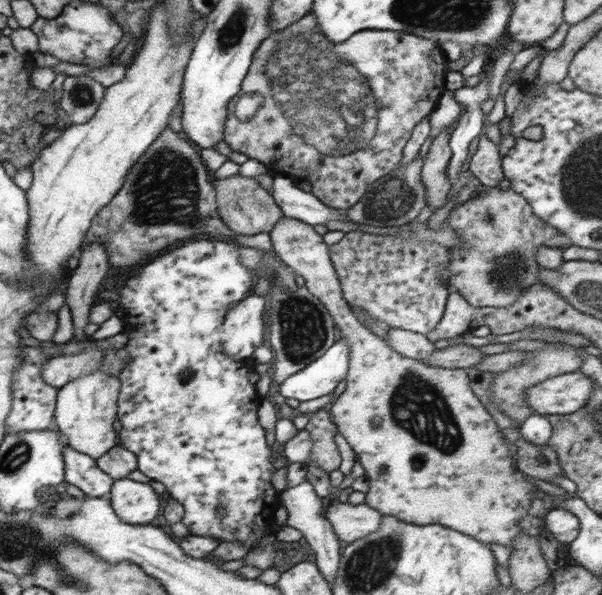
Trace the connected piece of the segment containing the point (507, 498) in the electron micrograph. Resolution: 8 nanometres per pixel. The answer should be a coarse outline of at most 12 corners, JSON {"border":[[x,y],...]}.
{"border":[[328,246],[271,247],[349,348],[328,405],[384,517],[511,551],[535,485],[466,369],[356,320]]}

